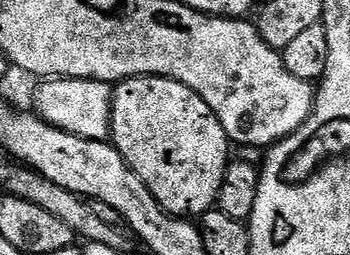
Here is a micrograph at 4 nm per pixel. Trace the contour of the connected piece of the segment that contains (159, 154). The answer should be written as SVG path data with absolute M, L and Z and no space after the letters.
M129 78L116 83L113 91L113 115L109 118L113 147L121 153L123 160L147 184L151 196L168 214L186 220L200 219L208 210L214 209L223 184L223 176L229 167L231 143L223 124L207 108L207 104L191 88L170 78Z

